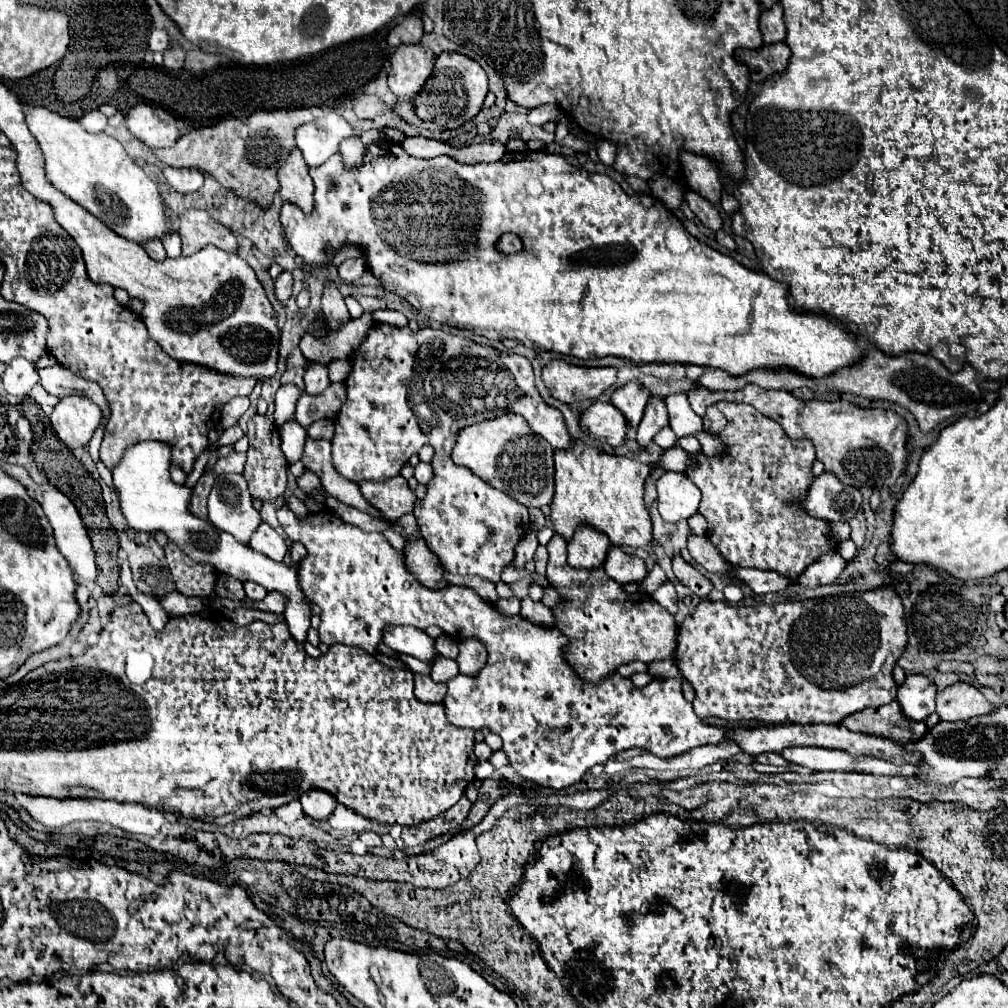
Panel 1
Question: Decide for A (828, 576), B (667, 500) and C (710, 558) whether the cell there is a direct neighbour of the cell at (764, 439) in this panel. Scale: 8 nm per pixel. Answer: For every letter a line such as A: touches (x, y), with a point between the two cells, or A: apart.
A: touches (817, 559)
B: touches (696, 487)
C: touches (718, 551)

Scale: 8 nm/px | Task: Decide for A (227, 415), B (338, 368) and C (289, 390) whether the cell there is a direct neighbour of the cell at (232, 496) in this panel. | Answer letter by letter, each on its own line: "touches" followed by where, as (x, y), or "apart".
A: apart
B: apart
C: apart

